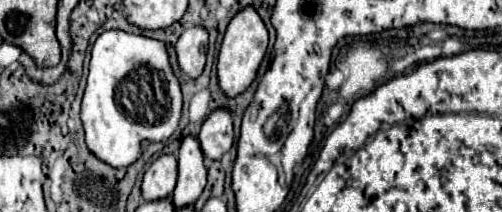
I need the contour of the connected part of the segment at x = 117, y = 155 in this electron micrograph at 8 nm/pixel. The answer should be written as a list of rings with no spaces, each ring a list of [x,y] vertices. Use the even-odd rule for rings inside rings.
[[[104,31],[94,47],[88,69],[88,83],[82,97],[80,119],[86,131],[86,145],[100,161],[124,169],[142,155],[142,141],[166,141],[178,127],[182,115],[182,91],[172,73],[168,51],[162,41],[124,31]]]

